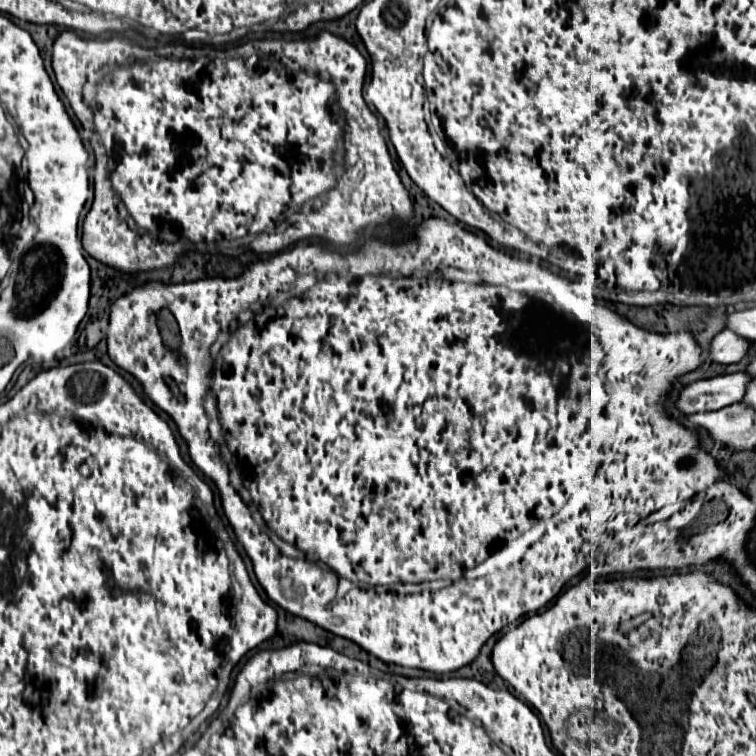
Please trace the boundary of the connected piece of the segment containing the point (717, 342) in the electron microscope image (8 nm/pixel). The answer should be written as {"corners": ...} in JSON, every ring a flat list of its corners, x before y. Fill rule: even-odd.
{"corners":[[724,329,722,333,718,333,712,339,712,347,710,347,710,357,712,361,718,361,722,365,732,365,732,363,740,363,750,349,750,341,746,337,740,337,738,333]]}

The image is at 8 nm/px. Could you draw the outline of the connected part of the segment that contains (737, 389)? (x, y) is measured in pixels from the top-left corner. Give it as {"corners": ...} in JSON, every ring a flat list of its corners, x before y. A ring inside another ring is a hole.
{"corners":[[734,373,734,375,718,375,706,381,696,381,684,387,682,395,676,401,676,407,686,413,722,409,726,405,742,401,748,383,752,381,750,373]]}

